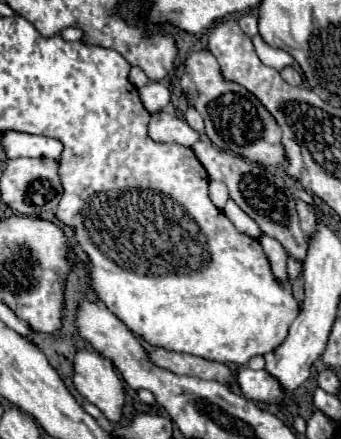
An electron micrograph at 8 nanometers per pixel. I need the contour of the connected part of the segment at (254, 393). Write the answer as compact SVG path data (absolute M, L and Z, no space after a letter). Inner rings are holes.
M242 366L236 370L236 382L248 400L272 404L284 398L278 380L272 378L266 370L252 370L248 366Z

